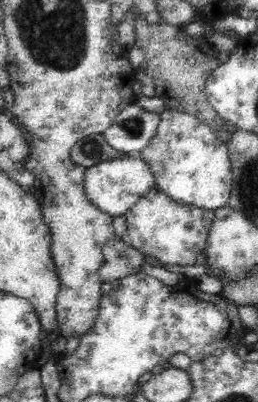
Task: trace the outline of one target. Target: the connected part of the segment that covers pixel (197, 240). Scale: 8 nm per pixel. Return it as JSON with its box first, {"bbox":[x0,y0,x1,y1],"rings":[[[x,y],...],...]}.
{"bbox":[124,185,215,266],"rings":[[[154,185],[141,195],[125,216],[124,239],[129,245],[143,252],[145,256],[156,258],[162,264],[194,266],[203,259],[215,211],[172,200],[172,197]]]}

